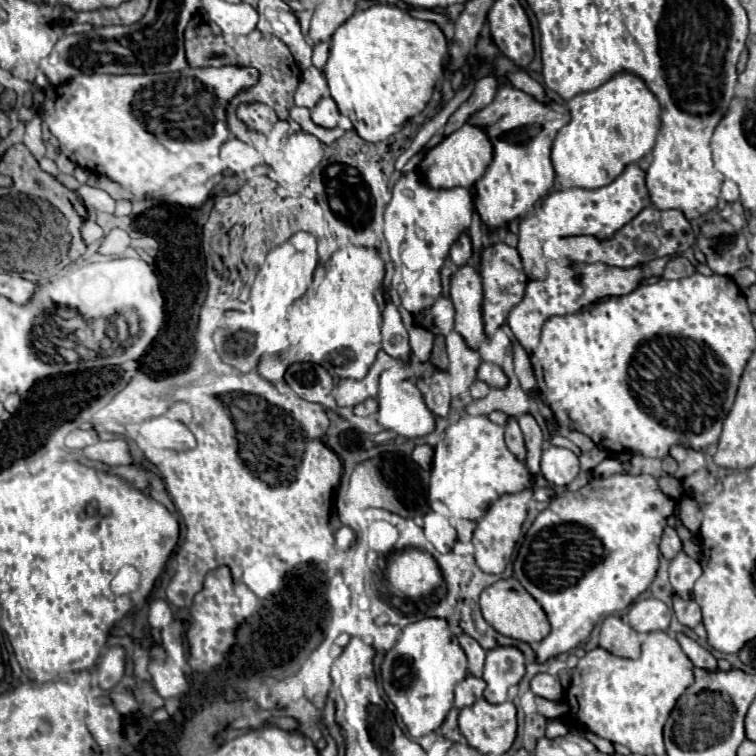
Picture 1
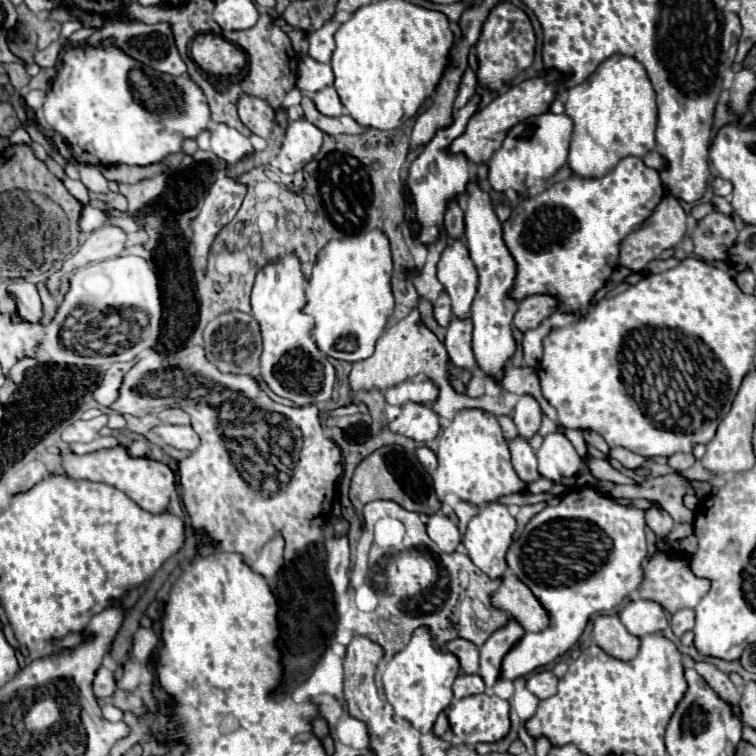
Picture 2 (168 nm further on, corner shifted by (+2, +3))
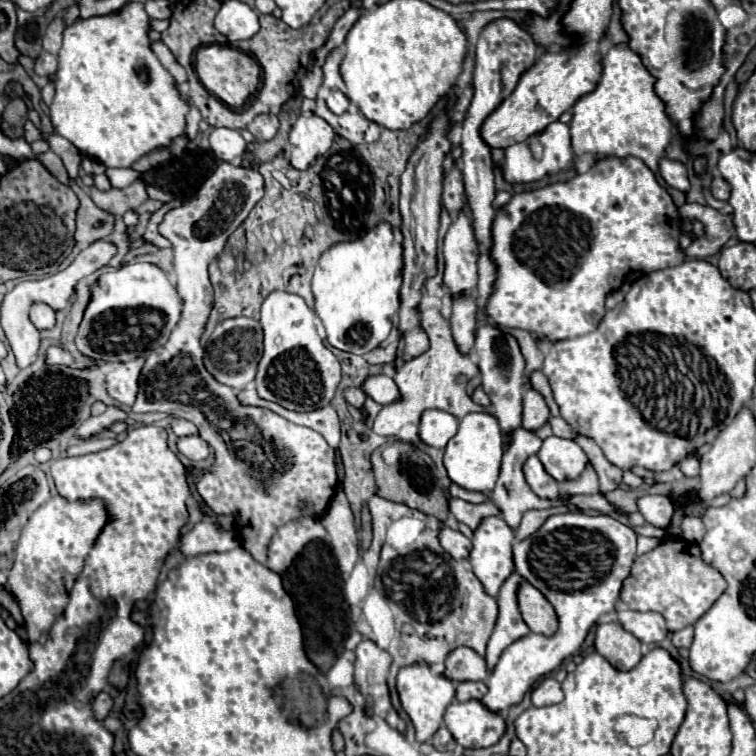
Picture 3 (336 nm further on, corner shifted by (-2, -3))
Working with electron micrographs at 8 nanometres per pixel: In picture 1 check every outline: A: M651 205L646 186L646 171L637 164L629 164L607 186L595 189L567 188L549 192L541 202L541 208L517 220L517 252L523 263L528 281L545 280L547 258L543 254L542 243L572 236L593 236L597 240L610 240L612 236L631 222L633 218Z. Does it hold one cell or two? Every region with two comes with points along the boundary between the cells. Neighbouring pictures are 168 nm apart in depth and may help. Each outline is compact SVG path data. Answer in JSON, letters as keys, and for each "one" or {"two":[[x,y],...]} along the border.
{"A":"one"}

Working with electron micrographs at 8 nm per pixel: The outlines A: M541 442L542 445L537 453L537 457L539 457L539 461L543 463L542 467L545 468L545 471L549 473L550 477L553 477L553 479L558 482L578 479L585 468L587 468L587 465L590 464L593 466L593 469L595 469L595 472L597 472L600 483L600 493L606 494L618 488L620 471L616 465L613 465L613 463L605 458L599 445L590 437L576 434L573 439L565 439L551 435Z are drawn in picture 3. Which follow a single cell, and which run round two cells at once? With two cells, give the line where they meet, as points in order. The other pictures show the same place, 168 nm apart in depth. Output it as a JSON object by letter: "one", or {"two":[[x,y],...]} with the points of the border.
{"A":{"two":[[572,439],[578,444],[590,463]]}}

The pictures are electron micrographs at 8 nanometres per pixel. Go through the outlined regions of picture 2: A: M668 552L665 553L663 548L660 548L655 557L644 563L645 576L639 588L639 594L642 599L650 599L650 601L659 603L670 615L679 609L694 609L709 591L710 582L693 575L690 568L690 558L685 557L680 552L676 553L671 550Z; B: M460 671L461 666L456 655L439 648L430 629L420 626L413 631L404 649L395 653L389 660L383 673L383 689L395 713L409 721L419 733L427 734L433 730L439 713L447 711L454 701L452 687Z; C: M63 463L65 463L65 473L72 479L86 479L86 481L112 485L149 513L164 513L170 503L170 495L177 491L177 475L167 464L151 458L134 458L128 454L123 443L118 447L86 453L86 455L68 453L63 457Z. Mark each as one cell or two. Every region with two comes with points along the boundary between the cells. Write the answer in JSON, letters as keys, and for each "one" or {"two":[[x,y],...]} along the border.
{"A":"one","B":"one","C":"one"}

